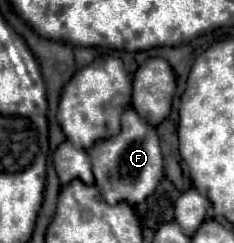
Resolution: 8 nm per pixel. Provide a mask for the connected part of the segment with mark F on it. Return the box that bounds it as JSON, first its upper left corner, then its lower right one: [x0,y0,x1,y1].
[88,108,164,206]

